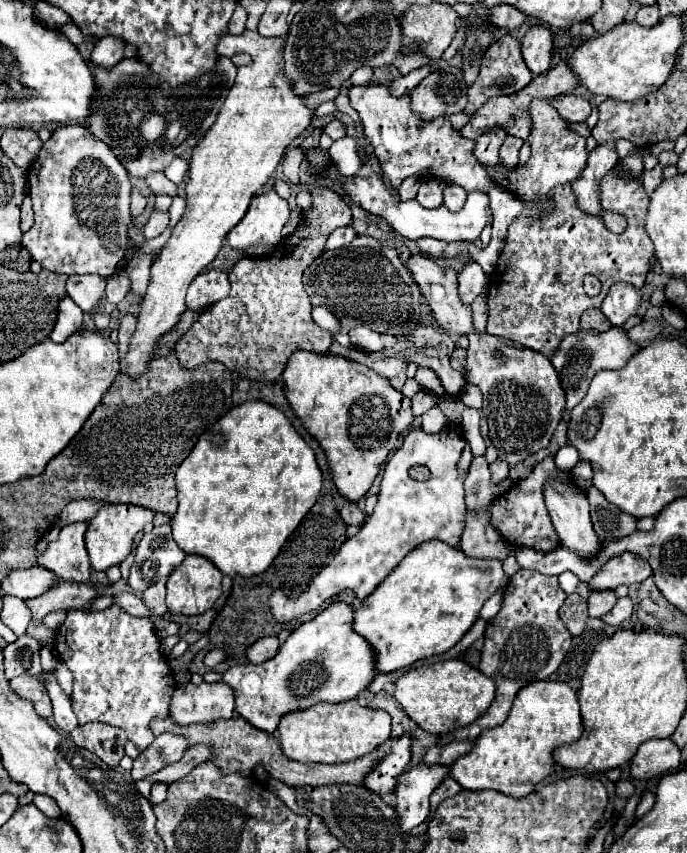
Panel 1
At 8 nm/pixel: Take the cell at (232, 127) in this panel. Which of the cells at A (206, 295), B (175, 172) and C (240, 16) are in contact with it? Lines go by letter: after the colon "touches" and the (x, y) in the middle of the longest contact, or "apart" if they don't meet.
A: touches (189, 284)
B: touches (188, 169)
C: touches (237, 34)

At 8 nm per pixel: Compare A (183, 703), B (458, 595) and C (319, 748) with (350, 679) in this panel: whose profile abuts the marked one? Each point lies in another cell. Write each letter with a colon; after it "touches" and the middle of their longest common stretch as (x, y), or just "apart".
A: touches (233, 693)
B: touches (365, 638)
C: touches (311, 706)

